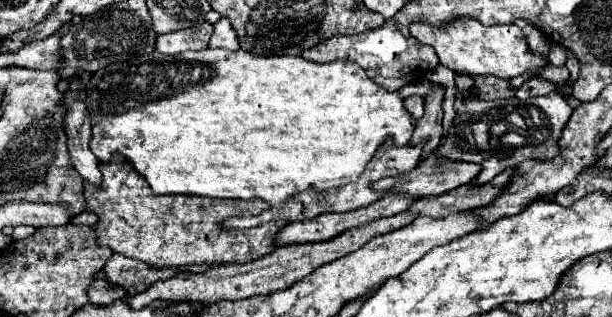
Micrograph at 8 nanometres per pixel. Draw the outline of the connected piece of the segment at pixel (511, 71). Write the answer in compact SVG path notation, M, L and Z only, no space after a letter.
M462 19L462 21L454 21L446 27L430 27L424 23L412 23L410 33L420 43L434 47L436 55L440 57L440 65L448 67L454 73L494 75L500 79L520 77L524 73L530 73L532 77L540 77L540 71L548 65L546 55L536 55L530 51L528 41L518 25L484 27L478 21Z

